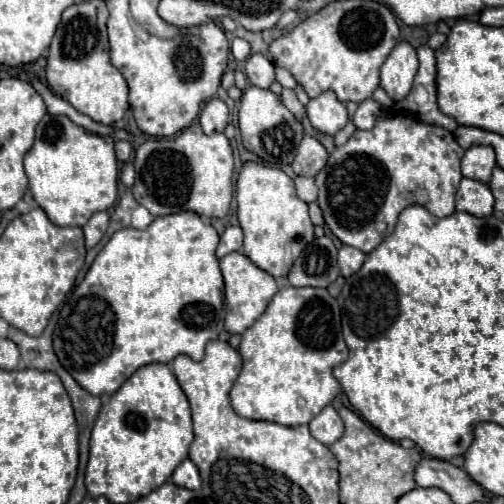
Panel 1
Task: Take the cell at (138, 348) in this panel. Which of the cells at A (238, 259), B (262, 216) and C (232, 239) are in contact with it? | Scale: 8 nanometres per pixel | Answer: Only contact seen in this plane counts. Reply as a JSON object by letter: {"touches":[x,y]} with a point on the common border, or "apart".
{"A":{"touches":[223,293]},"B":"apart","C":{"touches":[217,246]}}

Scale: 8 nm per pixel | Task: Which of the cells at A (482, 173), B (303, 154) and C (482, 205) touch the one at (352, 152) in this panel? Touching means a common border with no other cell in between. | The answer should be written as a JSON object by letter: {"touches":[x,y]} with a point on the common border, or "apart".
{"A":{"touches":[460,163]},"B":{"touches":[322,167]},"C":{"touches":[455,194]}}

